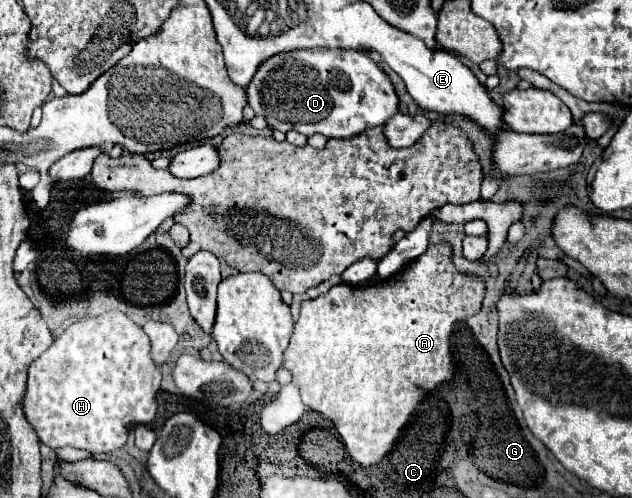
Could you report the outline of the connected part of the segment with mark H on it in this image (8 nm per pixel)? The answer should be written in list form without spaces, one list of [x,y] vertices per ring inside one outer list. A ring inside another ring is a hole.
[[[108,312],[96,318],[82,318],[68,326],[54,344],[28,368],[28,384],[22,400],[24,416],[40,442],[52,450],[62,446],[82,448],[90,454],[112,452],[126,444],[130,426],[150,424],[156,416],[156,392],[160,390],[160,368],[150,360],[150,340],[138,324],[122,312]]]

